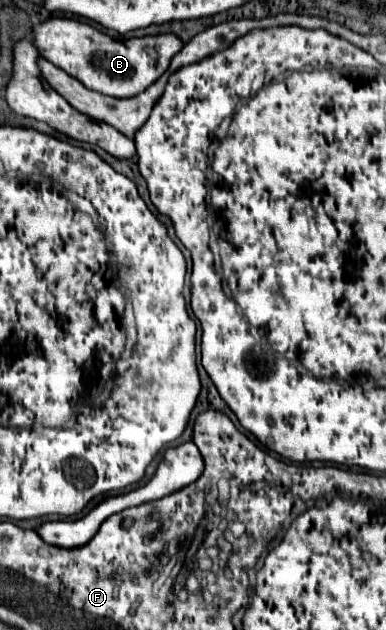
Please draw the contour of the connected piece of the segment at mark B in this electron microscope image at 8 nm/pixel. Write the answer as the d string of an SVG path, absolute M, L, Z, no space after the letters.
M49 19L37 25L35 45L47 61L79 79L85 87L111 97L133 97L145 91L167 71L173 55L183 47L181 39L173 33L115 41L107 33L77 19Z

